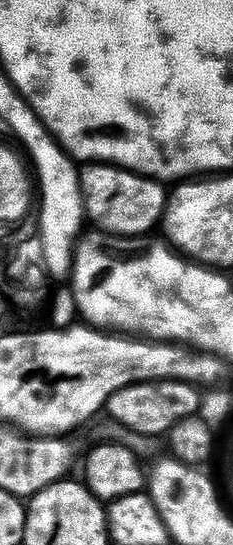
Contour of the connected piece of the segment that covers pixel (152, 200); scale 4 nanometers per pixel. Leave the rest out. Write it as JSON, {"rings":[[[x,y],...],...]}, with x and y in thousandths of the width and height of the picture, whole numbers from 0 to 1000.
{"rings":[[[403,299],[343,316],[348,367],[365,372],[378,407],[403,409],[438,431],[515,431],[528,439],[622,435],[657,415],[708,400],[717,371],[712,338],[670,328],[627,328],[541,314],[532,306],[494,306],[459,299]]]}

